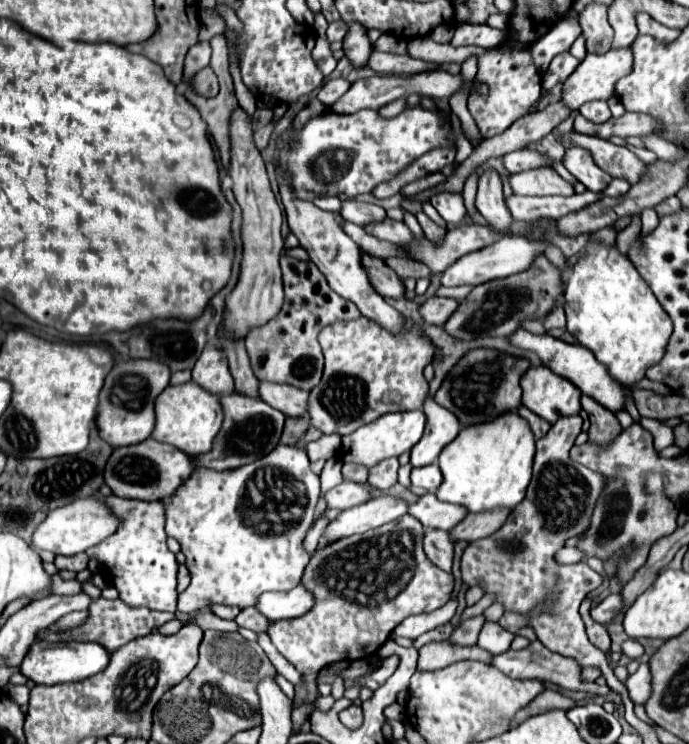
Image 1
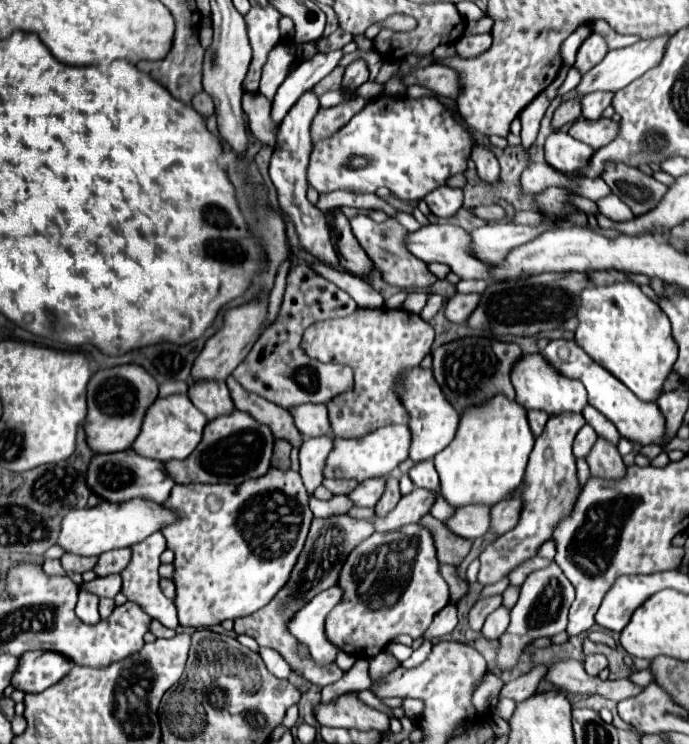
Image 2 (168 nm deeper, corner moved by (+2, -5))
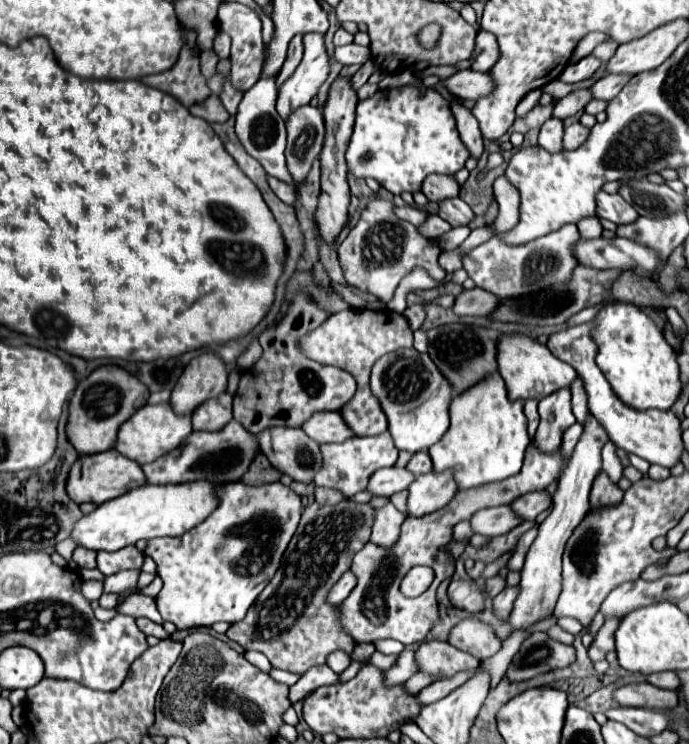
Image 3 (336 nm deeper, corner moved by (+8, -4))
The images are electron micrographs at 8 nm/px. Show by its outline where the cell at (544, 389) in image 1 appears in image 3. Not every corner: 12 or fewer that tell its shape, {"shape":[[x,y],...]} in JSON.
{"shape":[[526,335],[500,337],[510,401],[570,387],[574,367]]}

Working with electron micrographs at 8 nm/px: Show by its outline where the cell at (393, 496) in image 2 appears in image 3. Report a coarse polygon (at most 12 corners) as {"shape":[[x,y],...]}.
{"shape":[[392,503],[376,509],[370,541],[392,547],[406,519]]}

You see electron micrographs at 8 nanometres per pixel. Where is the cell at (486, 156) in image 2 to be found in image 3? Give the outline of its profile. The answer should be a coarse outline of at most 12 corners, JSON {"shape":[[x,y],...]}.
{"shape":[[452,103],[460,139],[470,157],[484,153],[482,135],[470,109]]}

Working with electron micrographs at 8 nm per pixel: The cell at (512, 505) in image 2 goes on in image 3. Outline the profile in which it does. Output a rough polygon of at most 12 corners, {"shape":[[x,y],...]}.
{"shape":[[546,491],[522,495],[510,509],[524,521],[534,521],[548,507]]}

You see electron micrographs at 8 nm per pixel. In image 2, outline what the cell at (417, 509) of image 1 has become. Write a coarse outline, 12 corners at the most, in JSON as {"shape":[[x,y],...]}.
{"shape":[[458,508],[446,524],[468,540],[490,530],[490,508]]}

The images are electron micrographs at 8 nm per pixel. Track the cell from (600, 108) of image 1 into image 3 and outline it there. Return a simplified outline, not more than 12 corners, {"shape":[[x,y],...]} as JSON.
{"shape":[[606,75],[590,91],[610,101],[628,83],[628,75]]}

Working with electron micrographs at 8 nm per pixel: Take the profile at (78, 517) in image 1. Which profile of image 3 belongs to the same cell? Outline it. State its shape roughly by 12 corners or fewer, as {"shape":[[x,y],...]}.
{"shape":[[212,483],[148,485],[78,519],[70,539],[118,551],[176,537],[216,509]]}

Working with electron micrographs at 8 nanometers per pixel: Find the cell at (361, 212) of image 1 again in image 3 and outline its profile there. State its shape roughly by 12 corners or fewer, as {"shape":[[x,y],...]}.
{"shape":[[370,201],[338,247],[346,283],[392,299],[414,267],[442,281],[428,247],[394,205]]}

